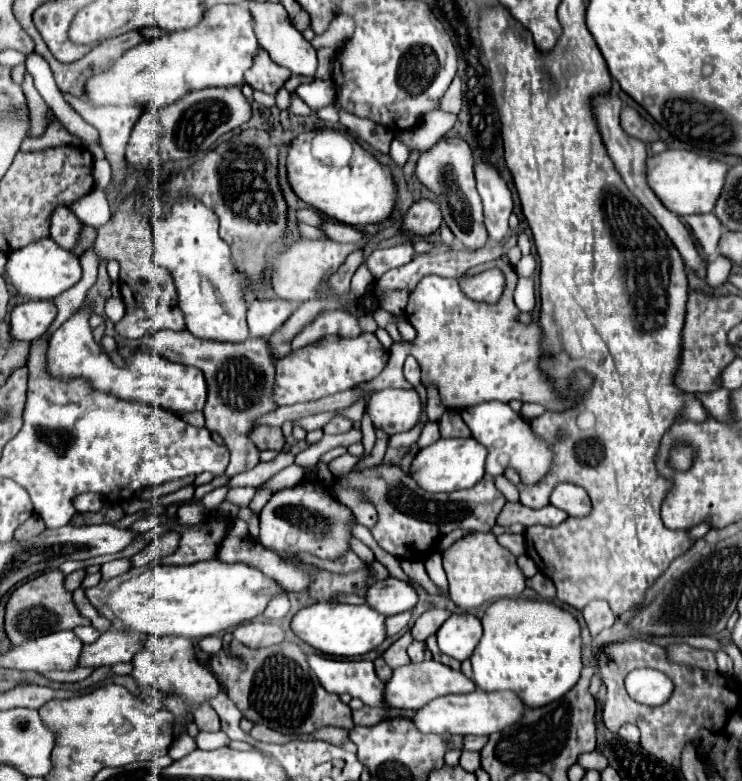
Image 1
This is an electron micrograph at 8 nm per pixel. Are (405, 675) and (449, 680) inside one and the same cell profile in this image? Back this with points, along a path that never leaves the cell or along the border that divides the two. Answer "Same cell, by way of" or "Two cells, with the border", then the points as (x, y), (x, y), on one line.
Same cell, by way of (428, 671)

